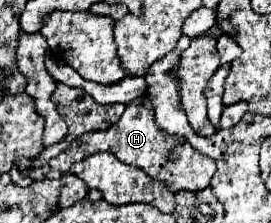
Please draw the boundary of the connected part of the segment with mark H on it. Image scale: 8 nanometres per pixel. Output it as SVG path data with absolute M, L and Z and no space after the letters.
M147 96L129 102L123 116L113 126L101 132L93 132L93 140L81 138L65 146L65 150L59 156L55 156L49 164L53 170L67 172L75 162L81 162L85 156L89 156L91 152L99 152L99 150L107 150L115 154L121 162L141 168L153 180L159 180L171 186L169 188L171 192L203 190L209 186L209 180L215 174L215 160L199 154L191 144L183 140L183 136L167 134L155 124L155 110Z

